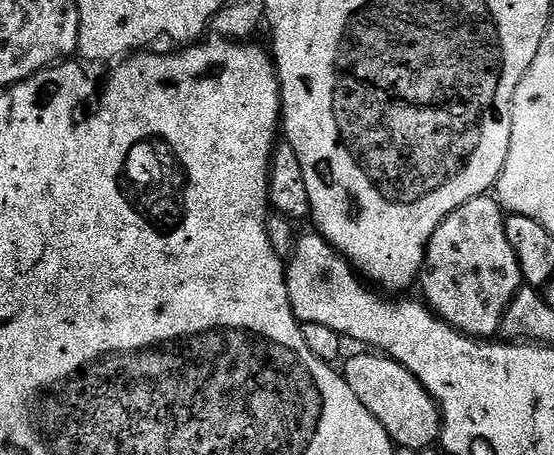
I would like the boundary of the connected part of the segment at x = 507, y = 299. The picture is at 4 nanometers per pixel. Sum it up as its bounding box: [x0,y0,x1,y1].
[419,195,523,341]

